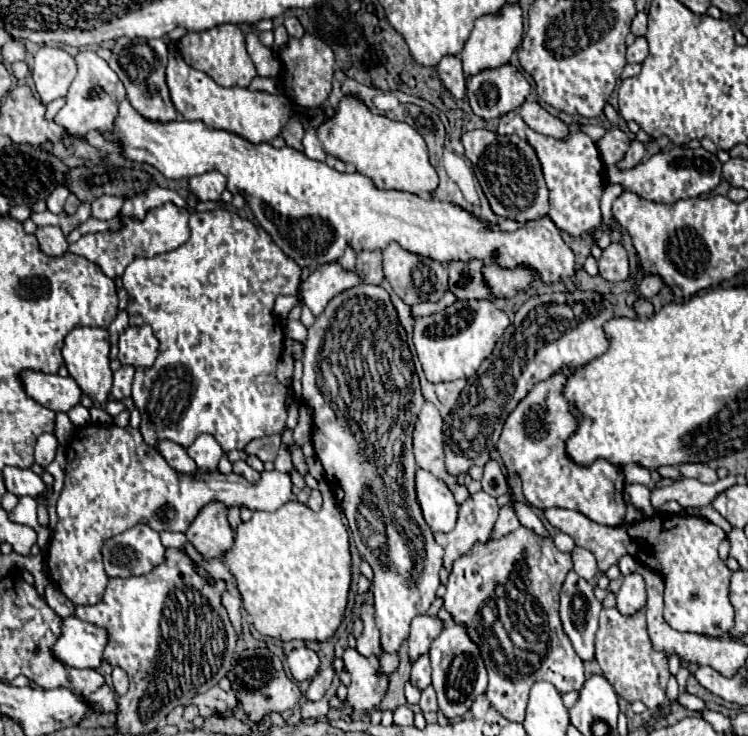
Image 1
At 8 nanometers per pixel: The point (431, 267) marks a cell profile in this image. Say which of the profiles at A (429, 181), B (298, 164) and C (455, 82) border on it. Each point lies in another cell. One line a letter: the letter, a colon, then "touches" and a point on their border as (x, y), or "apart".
A: apart
B: touches (413, 252)
C: apart

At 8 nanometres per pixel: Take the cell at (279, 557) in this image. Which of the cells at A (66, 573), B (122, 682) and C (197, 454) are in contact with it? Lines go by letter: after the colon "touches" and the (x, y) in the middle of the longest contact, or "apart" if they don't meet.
A: touches (274, 510)
B: apart
C: apart

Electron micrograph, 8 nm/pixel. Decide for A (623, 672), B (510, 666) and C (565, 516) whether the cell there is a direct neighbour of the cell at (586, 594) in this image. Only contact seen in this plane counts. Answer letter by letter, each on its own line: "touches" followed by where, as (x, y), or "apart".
A: touches (596, 633)
B: touches (561, 622)
C: apart

